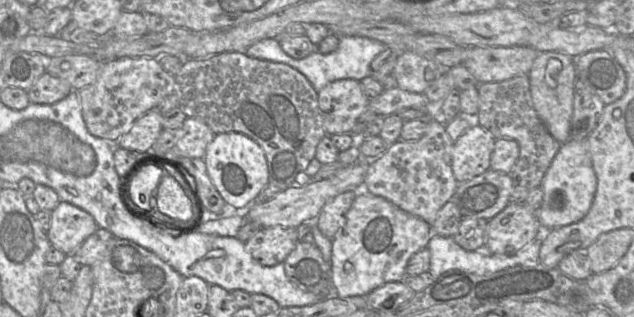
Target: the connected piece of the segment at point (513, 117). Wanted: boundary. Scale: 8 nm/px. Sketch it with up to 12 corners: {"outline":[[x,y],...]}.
{"outline":[[528,74],[478,85],[477,123],[512,139],[514,185],[538,188],[561,144]]}

